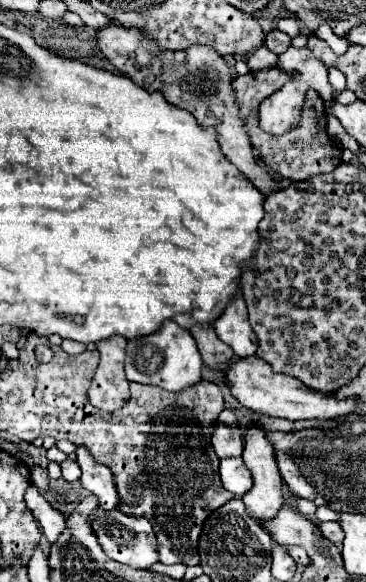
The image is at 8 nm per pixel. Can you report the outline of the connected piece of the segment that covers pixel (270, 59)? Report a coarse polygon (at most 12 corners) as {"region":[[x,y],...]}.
{"region":[[264,45],[251,55],[251,72],[276,66],[278,56]]}

